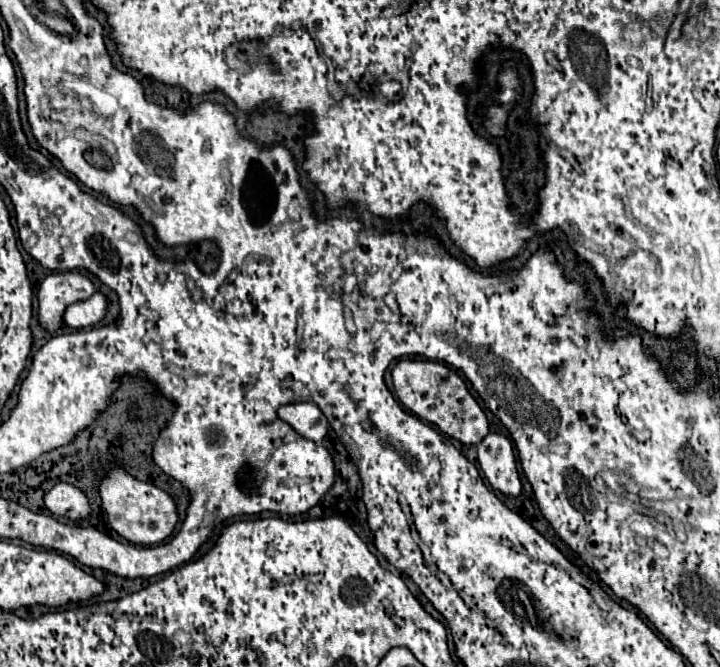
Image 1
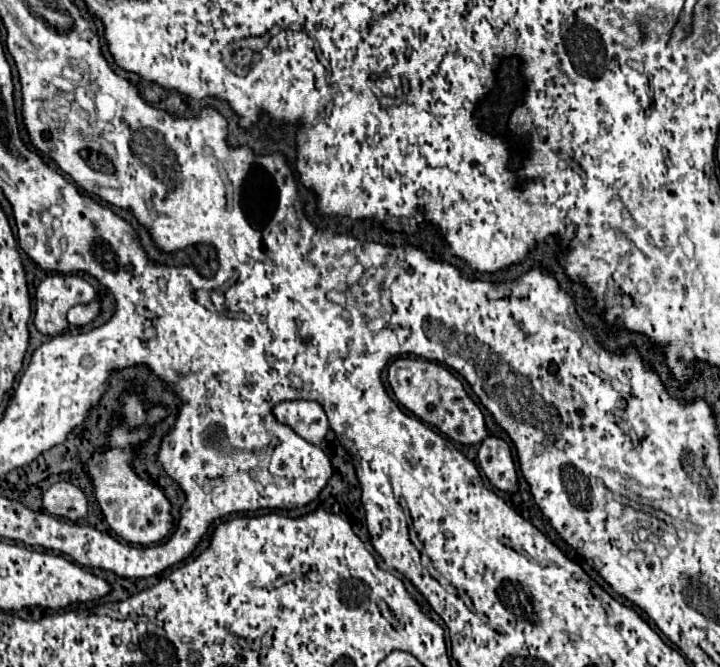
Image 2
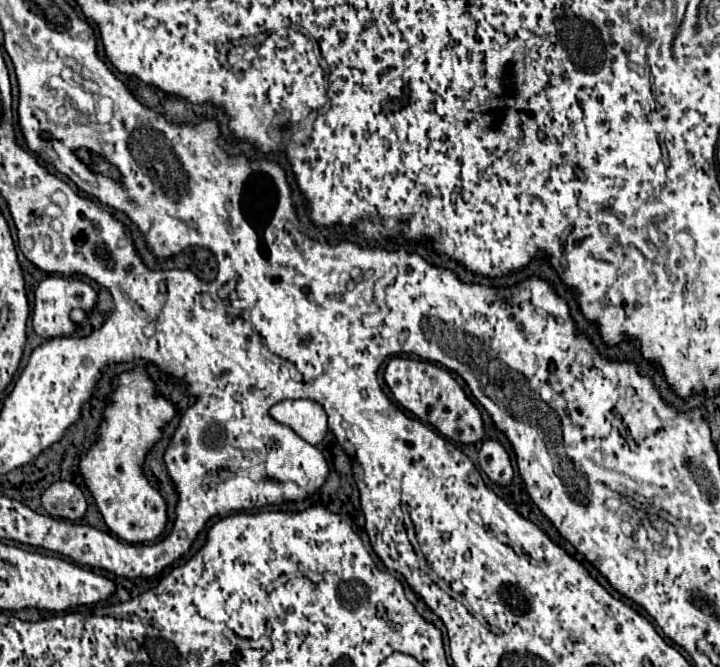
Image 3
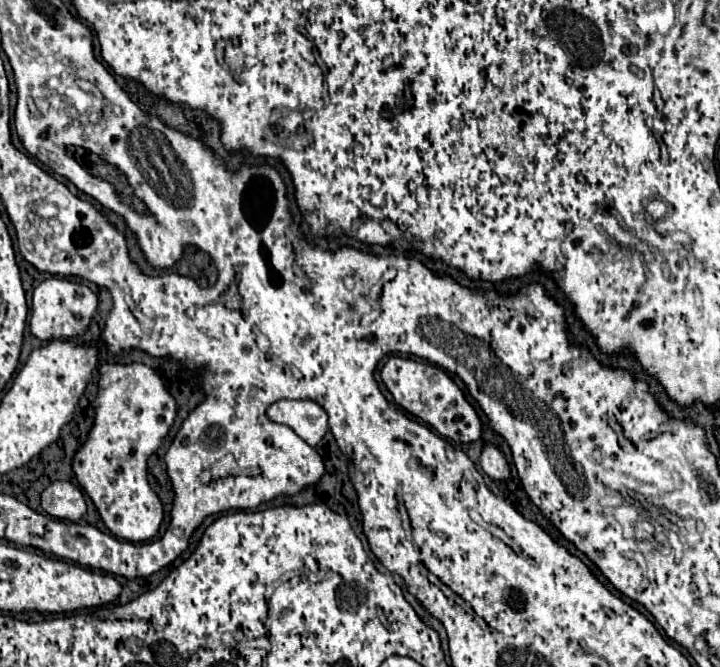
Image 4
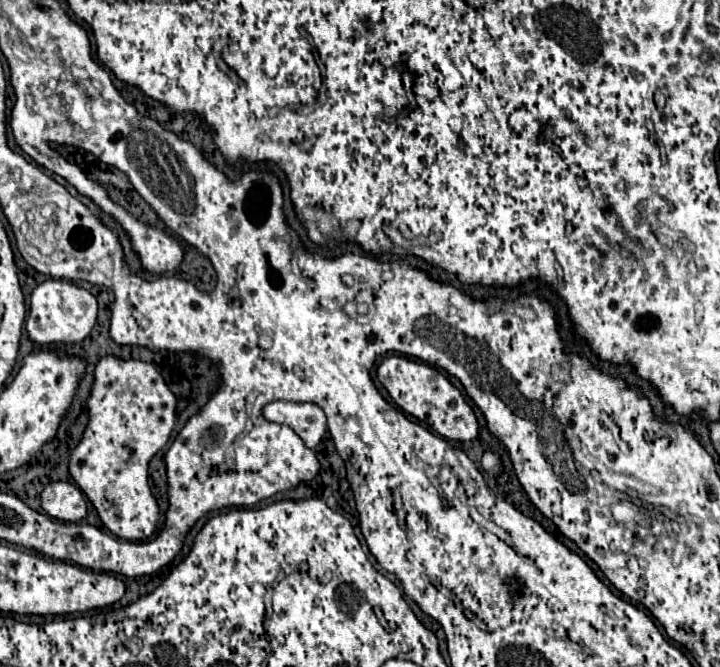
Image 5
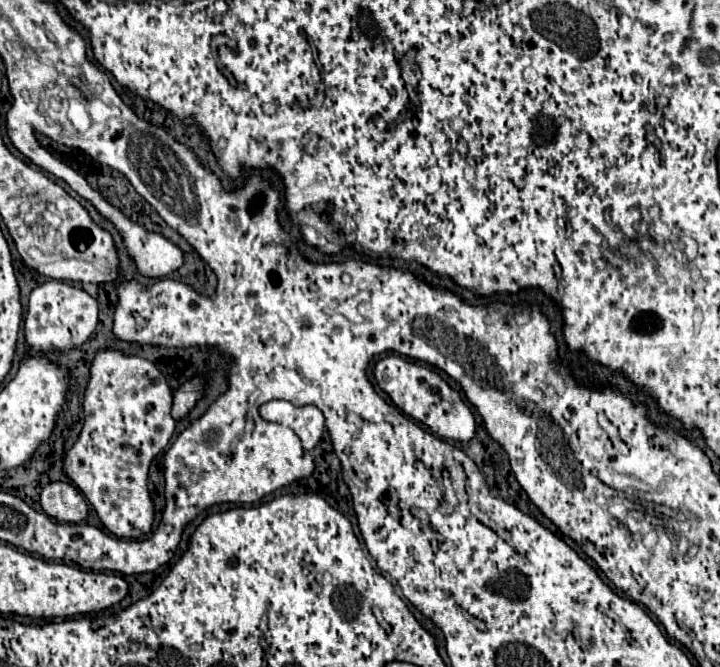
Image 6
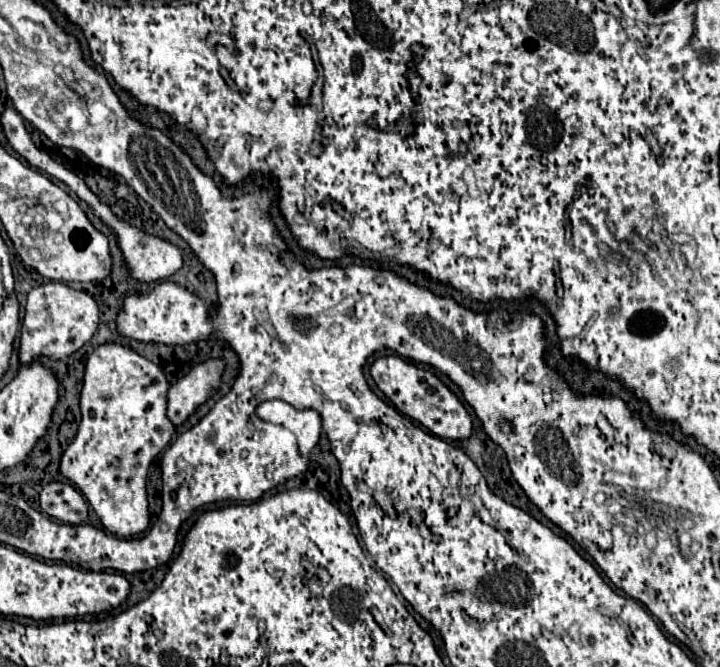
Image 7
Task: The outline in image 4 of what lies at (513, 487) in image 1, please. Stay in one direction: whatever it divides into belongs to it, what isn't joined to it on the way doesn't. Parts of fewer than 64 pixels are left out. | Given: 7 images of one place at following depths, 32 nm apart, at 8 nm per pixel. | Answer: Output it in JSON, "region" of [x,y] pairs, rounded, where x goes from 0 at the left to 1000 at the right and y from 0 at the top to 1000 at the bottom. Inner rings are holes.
{"region":[[[686,666],[672,669],[672,678],[667,684],[667,699],[686,720],[700,720],[708,711],[700,681]]]}

